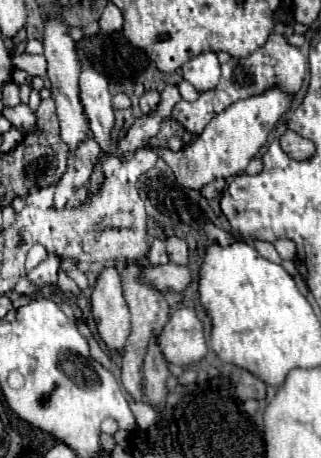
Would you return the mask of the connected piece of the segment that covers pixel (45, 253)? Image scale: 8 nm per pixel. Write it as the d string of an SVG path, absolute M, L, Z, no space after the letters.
M34 244L32 248L30 248L30 252L28 252L28 256L26 256L26 270L32 270L32 268L36 268L40 262L44 262L46 258L50 256L50 250L46 250L42 244Z

